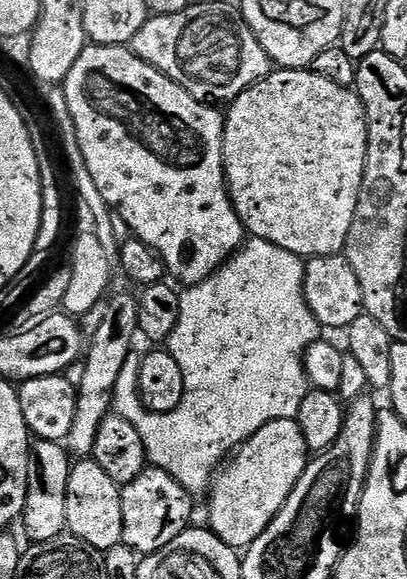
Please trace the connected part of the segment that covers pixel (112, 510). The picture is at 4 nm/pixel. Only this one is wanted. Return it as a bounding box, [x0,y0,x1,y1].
[67,460,123,551]

